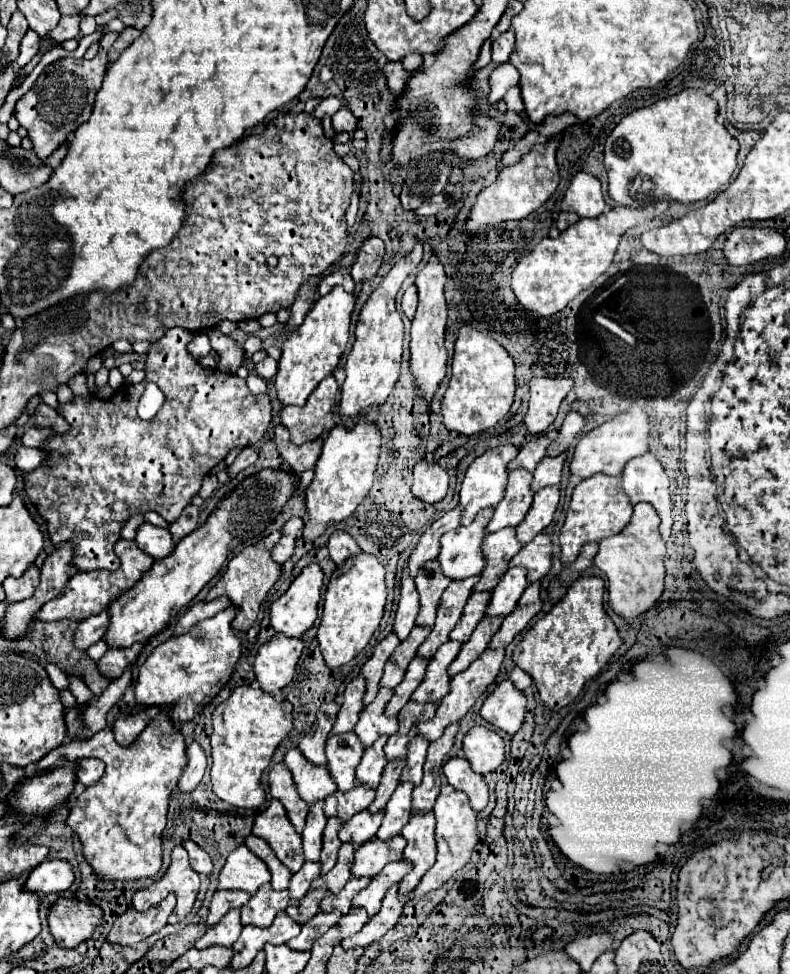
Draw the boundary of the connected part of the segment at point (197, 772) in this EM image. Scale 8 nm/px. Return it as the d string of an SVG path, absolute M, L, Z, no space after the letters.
M193 742L189 748L187 748L187 766L179 778L179 790L181 792L191 792L203 778L203 772L205 772L205 766L207 766L207 760L205 760L205 752L203 748Z

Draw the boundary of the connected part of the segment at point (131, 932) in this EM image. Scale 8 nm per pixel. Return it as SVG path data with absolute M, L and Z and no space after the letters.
M169 894L169 898L165 898L157 906L151 906L145 912L129 908L113 924L111 932L107 934L107 942L121 944L121 946L135 946L137 942L145 940L147 936L159 932L167 924L167 920L175 908L175 902L177 902L175 894Z

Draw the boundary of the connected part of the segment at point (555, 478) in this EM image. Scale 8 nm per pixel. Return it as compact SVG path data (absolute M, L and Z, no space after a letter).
M565 452L555 456L555 458L543 458L535 472L533 472L533 482L531 482L531 490L537 492L545 486L555 486L559 484L561 480L561 468L563 468L563 462L565 462Z

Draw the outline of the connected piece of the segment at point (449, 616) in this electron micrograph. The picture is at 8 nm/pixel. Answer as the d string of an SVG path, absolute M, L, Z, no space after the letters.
M471 576L471 578L459 580L459 582L451 582L447 586L447 590L441 596L439 608L437 608L435 626L433 626L431 634L427 636L427 640L417 650L419 658L429 660L437 652L437 648L449 640L449 634L455 628L455 624L463 612L463 606L467 604L469 588L475 586L477 580L479 580L479 576Z

